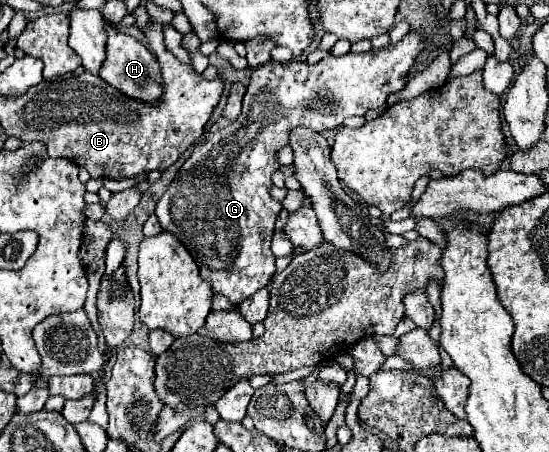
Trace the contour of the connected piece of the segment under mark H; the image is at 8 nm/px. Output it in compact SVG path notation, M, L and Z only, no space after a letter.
M106 25L106 35L108 35L106 59L102 63L100 77L128 97L144 99L148 103L158 99L160 93L162 93L162 79L160 79L160 69L158 69L156 55L150 53L138 39L134 39L126 33L120 33L112 25Z

